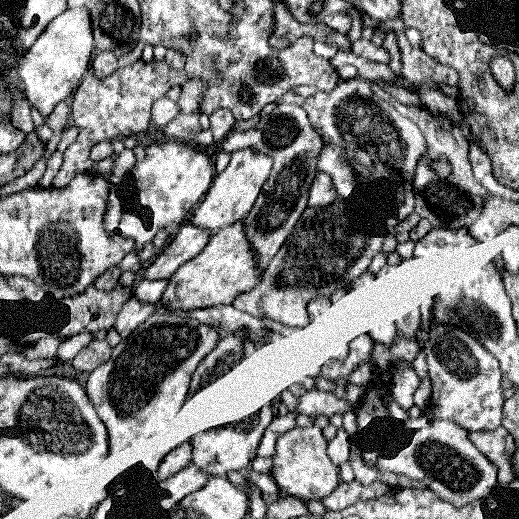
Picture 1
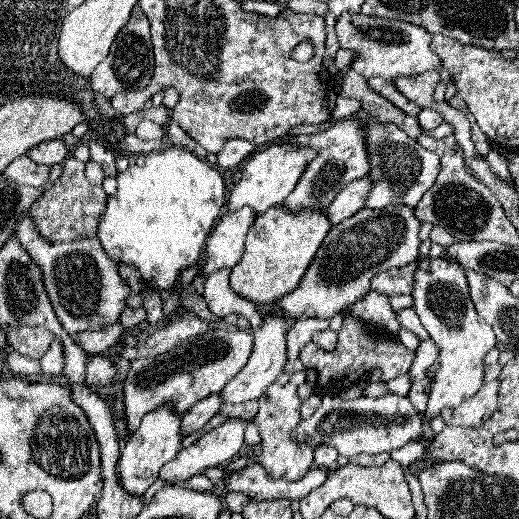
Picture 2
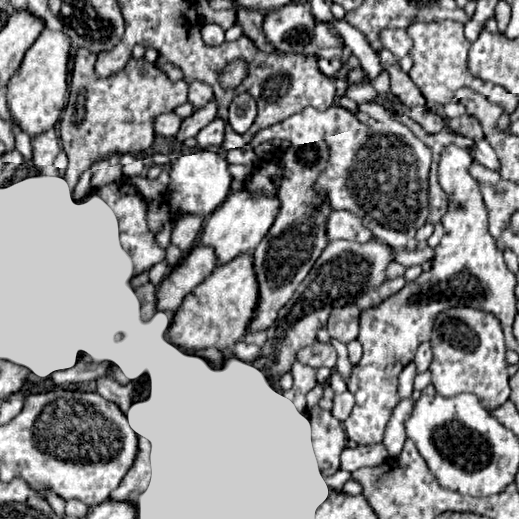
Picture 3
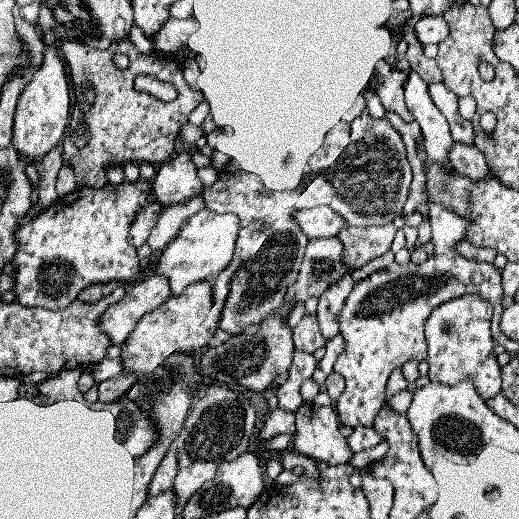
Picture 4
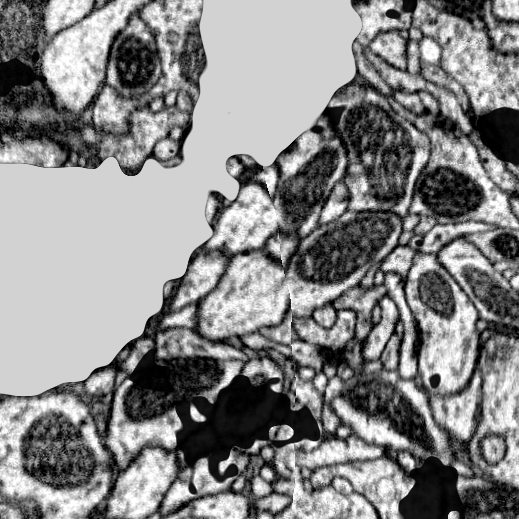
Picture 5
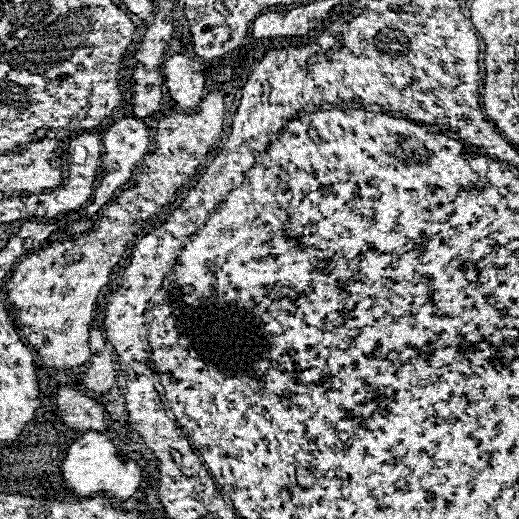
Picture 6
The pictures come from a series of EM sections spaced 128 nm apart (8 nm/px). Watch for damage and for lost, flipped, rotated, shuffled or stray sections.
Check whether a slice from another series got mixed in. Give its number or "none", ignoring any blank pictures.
6

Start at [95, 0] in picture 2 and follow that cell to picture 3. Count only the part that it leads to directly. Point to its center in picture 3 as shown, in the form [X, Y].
[37, 95]

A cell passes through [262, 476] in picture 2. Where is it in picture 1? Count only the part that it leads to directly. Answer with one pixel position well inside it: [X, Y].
[347, 494]

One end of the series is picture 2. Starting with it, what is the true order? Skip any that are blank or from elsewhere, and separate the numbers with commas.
2, 5, 1, 3, 4

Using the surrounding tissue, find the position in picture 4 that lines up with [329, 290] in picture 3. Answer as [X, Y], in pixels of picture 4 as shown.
[320, 281]

